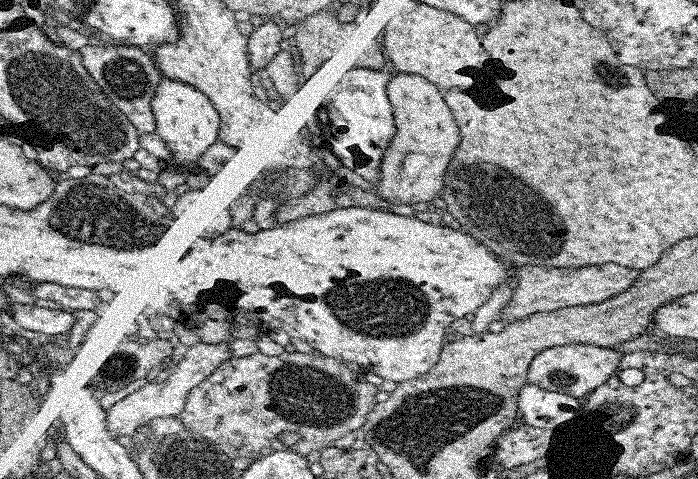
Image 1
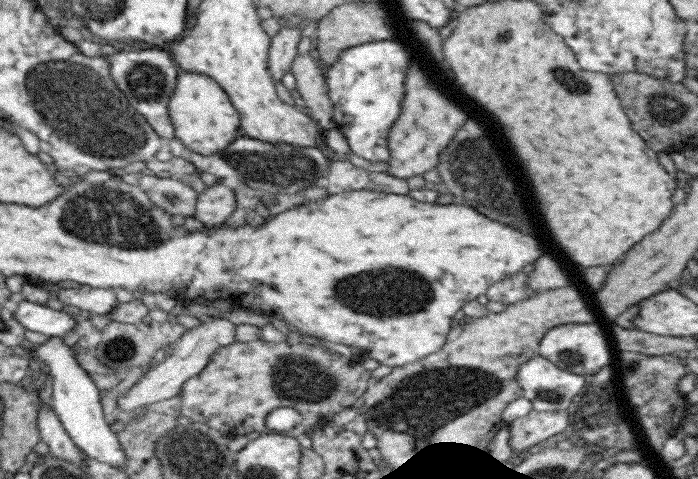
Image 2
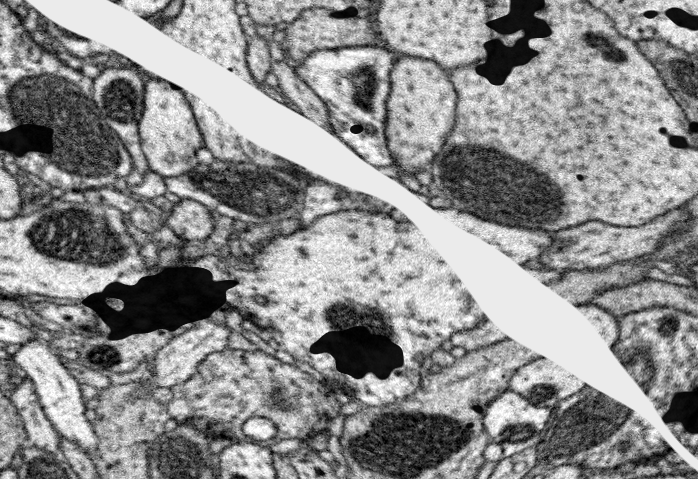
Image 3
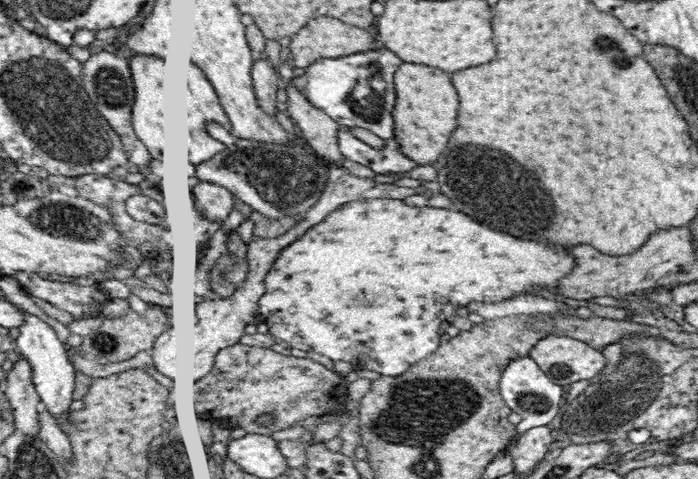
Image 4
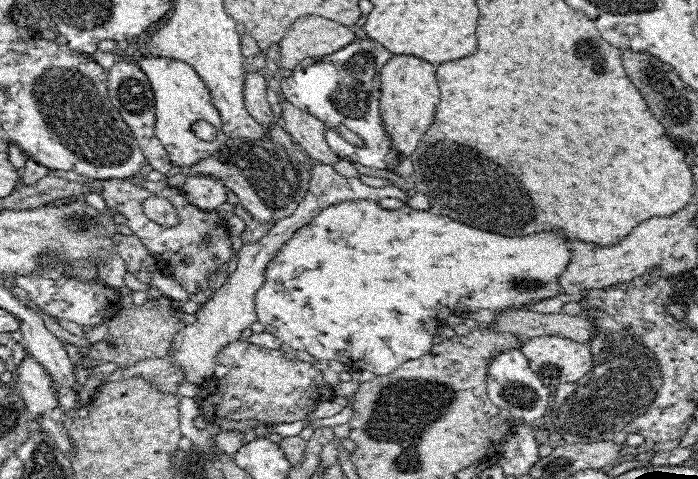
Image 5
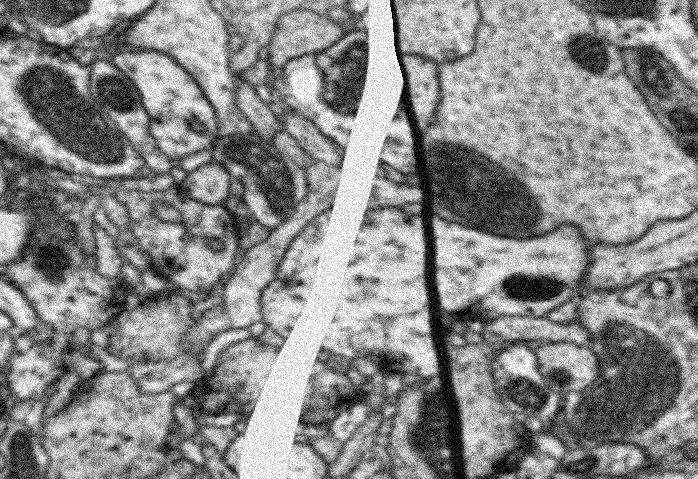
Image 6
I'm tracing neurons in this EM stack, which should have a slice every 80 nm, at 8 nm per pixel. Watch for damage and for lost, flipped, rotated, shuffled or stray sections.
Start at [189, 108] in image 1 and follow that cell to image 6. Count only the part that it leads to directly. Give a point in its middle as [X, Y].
[170, 96]

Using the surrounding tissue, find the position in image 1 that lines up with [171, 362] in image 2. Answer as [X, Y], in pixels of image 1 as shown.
[172, 374]

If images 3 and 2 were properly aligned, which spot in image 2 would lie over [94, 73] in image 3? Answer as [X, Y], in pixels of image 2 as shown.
[116, 57]

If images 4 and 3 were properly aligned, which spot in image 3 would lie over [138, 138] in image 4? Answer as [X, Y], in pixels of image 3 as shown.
[142, 153]

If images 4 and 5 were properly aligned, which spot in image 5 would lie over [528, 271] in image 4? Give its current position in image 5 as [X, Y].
[518, 272]

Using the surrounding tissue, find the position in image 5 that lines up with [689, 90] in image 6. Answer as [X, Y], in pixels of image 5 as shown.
[685, 88]

